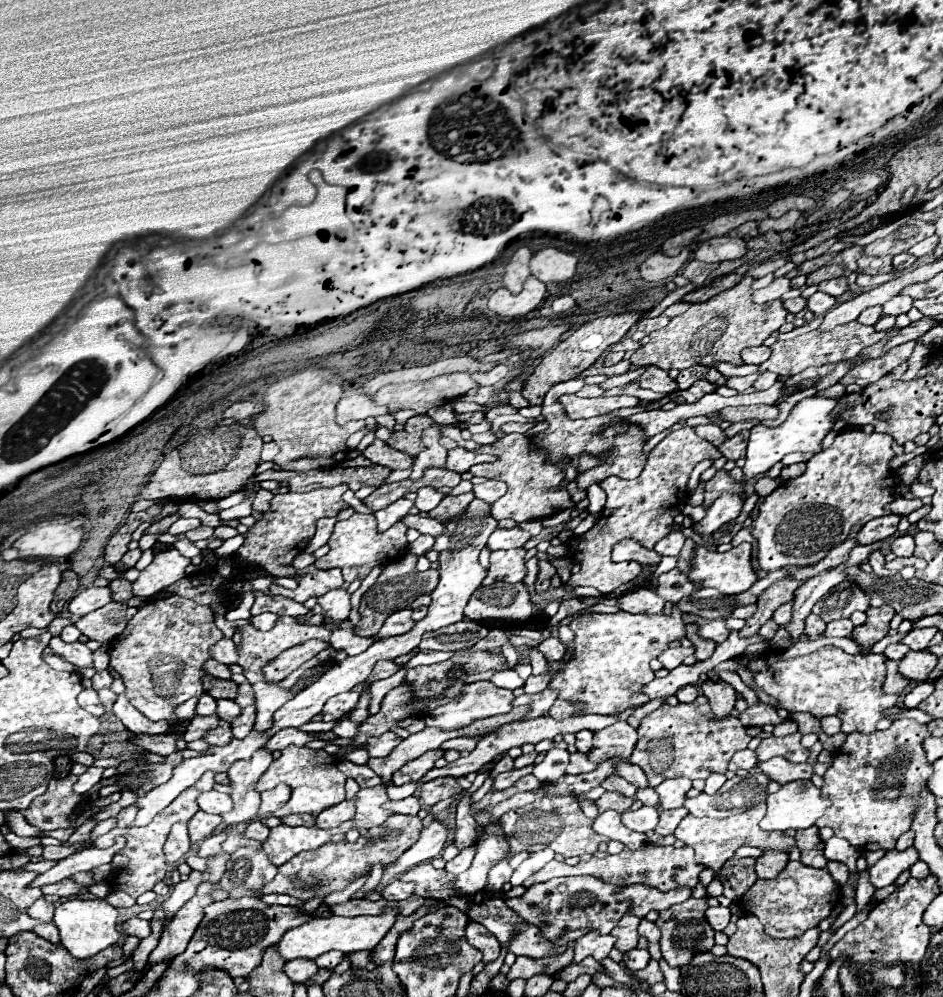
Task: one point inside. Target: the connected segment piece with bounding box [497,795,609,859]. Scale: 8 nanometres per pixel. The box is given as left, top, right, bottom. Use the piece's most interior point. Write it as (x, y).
(565, 829)

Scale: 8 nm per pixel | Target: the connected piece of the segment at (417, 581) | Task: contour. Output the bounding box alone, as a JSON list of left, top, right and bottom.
[355,553,439,637]

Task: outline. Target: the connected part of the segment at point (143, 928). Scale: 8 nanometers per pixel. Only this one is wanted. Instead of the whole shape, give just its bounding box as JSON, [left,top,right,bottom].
[121,917,151,939]

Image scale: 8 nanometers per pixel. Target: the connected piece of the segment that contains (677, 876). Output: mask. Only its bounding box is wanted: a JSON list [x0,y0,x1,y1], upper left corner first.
[525,843,705,891]

